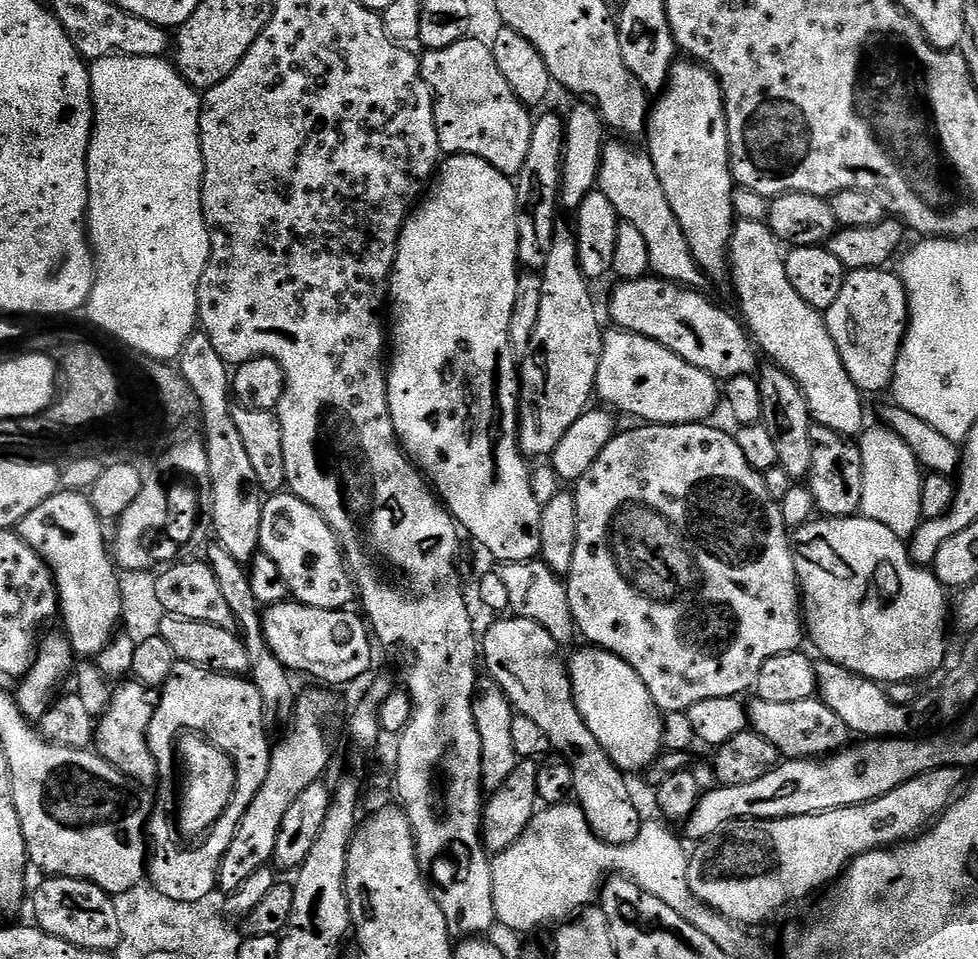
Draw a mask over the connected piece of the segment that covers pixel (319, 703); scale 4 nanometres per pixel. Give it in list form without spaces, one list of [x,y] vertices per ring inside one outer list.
[[[312,686],[309,692],[299,693],[294,704],[294,715],[291,717],[292,729],[285,734],[272,750],[270,770],[266,770],[266,782],[262,782],[262,790],[254,794],[254,802],[250,802],[250,810],[242,814],[242,822],[238,830],[234,830],[234,842],[230,842],[230,850],[224,855],[220,867],[221,892],[229,893],[238,890],[246,878],[250,878],[258,870],[269,867],[273,863],[274,846],[278,846],[278,834],[284,825],[286,814],[290,814],[290,806],[302,790],[321,783],[325,779],[324,771],[332,760],[332,744],[328,741],[328,732],[324,727],[328,719],[336,712],[335,691],[324,686]]]

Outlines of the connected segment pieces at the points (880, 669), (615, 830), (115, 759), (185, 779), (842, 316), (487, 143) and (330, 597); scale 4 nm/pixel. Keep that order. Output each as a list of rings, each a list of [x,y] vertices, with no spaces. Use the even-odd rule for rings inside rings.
[[[863,515],[844,517],[814,518],[802,527],[793,531],[792,541],[796,558],[796,578],[798,591],[802,597],[802,624],[806,629],[806,636],[812,639],[814,647],[820,651],[819,655],[825,660],[834,662],[846,670],[856,672],[867,680],[874,680],[881,686],[900,684],[903,680],[920,680],[923,676],[932,676],[940,667],[945,667],[944,659],[948,656],[948,628],[950,632],[950,596],[940,585],[938,578],[927,567],[916,564],[912,560],[909,545],[894,530],[883,526],[873,519],[866,519]]]
[[[513,615],[510,620],[500,618],[497,624],[492,624],[488,628],[488,633],[482,636],[482,664],[488,667],[487,675],[510,698],[513,709],[519,715],[531,718],[534,723],[546,733],[546,738],[550,738],[553,749],[563,756],[566,762],[574,770],[574,793],[575,803],[578,804],[585,814],[586,822],[589,823],[590,830],[602,841],[612,844],[624,844],[637,837],[642,816],[636,809],[636,800],[632,797],[632,792],[628,789],[629,777],[621,772],[618,765],[602,750],[602,742],[590,734],[590,726],[582,718],[578,706],[574,702],[572,693],[572,680],[568,677],[568,665],[566,656],[562,648],[556,644],[551,637],[550,630],[543,628],[536,621],[527,620],[524,617]]]
[[[135,678],[117,683],[112,688],[110,706],[99,717],[94,741],[95,751],[102,759],[113,764],[133,784],[140,784],[149,790],[155,789],[158,780],[158,762],[154,762],[154,754],[150,754],[148,749],[148,731],[150,718],[154,718],[154,710],[159,701],[157,689],[146,686]]]
[[[186,734],[180,738],[178,756],[183,770],[178,820],[188,832],[198,832],[204,826],[212,827],[221,819],[236,793],[236,765],[224,751],[198,734]]]
[[[887,267],[851,269],[834,306],[823,313],[846,374],[864,394],[891,389],[900,348],[908,333],[908,295],[899,275],[888,271]]]
[[[472,39],[425,51],[419,57],[420,73],[432,90],[440,151],[448,156],[482,158],[503,176],[515,178],[526,166],[534,116],[502,78],[491,47]]]
[[[281,490],[269,495],[264,501],[262,510],[262,530],[260,531],[260,551],[274,558],[278,570],[282,570],[282,578],[286,578],[286,586],[291,599],[298,604],[314,606],[322,610],[347,609],[354,600],[354,581],[348,571],[344,559],[344,549],[334,534],[330,522],[314,506],[310,506],[302,498],[292,495],[291,491]]]

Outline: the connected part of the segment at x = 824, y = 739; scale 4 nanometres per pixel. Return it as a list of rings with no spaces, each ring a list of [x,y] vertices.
[[[759,698],[753,701],[753,704],[747,705],[751,731],[766,738],[766,742],[780,751],[781,757],[790,760],[823,758],[839,752],[850,743],[846,722],[842,722],[842,718],[838,718],[838,714],[834,714],[834,710],[830,710],[830,706],[826,706],[819,698],[802,702],[766,702]]]

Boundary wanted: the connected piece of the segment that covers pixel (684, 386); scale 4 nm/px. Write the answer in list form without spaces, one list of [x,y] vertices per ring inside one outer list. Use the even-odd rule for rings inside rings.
[[[613,327],[611,330],[605,331],[604,333],[602,358],[598,362],[598,378],[596,379],[595,395],[598,397],[598,400],[604,403],[601,405],[607,406],[617,413],[625,412],[628,416],[637,416],[637,418],[640,419],[637,421],[643,422],[644,424],[698,424],[701,422],[708,422],[713,419],[711,416],[715,414],[716,407],[721,407],[722,404],[721,385],[710,374],[706,374],[706,370],[698,370],[698,366],[690,366],[690,362],[678,358],[678,354],[674,354],[666,346],[659,344],[657,340],[651,340],[650,338],[639,336],[633,332],[626,332],[624,329],[618,327]]]

